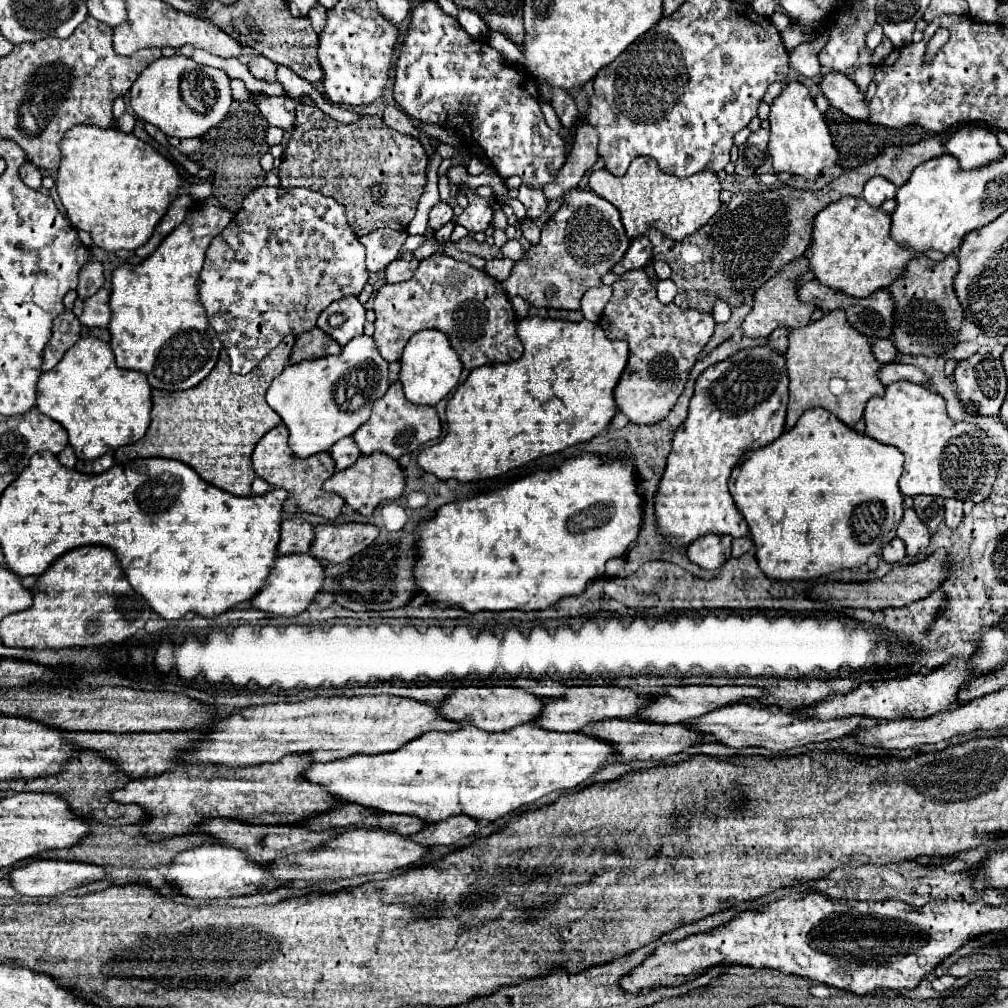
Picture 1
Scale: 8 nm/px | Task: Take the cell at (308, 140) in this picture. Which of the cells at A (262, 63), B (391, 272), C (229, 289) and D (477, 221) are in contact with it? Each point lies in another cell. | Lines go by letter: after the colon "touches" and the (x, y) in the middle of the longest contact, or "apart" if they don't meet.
A: apart
B: apart
C: touches (328, 196)
D: apart

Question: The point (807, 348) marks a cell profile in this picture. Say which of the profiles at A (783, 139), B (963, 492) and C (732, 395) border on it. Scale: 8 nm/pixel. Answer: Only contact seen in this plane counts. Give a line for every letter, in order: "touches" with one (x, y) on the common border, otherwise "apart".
A: apart
B: touches (871, 398)
C: touches (787, 391)

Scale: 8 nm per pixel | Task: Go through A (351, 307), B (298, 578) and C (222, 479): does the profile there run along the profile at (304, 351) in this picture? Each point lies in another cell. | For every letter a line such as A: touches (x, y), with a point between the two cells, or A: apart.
A: touches (329, 335)
B: apart
C: touches (291, 350)

